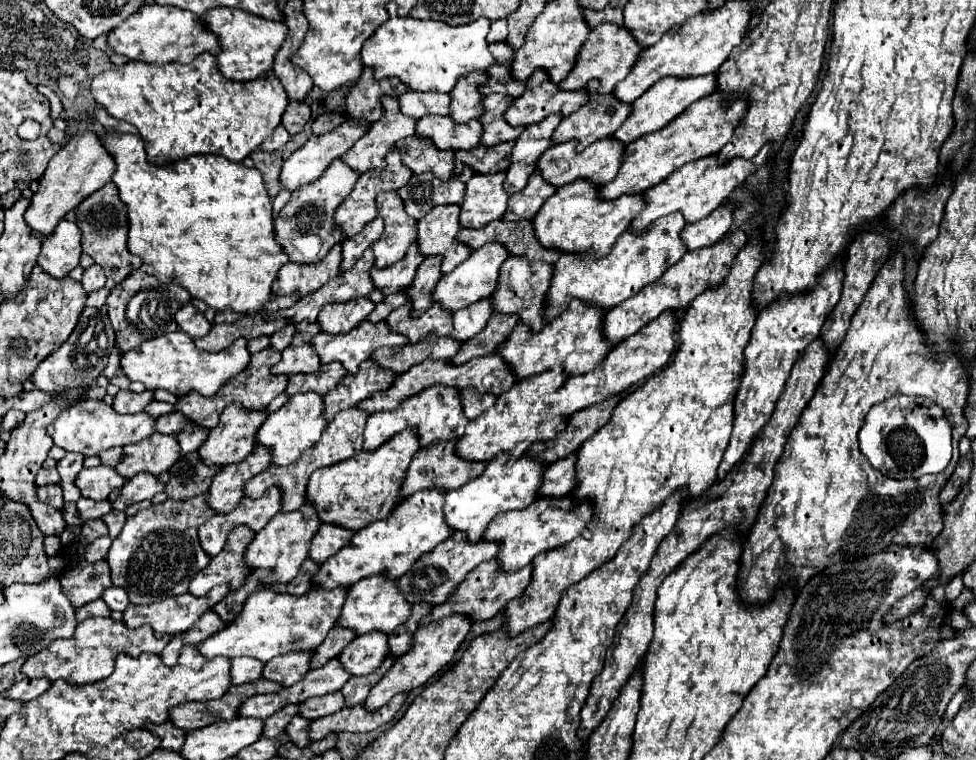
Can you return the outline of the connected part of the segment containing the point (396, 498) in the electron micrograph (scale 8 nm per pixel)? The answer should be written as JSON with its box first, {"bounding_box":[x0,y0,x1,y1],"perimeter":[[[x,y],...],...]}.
{"bounding_box":[306,430,418,530],"perimeter":[[[404,430],[386,442],[386,446],[380,446],[376,452],[362,450],[358,456],[348,458],[346,462],[336,462],[322,470],[314,470],[306,492],[308,502],[316,506],[322,522],[352,530],[360,530],[370,522],[384,520],[404,498],[400,492],[402,482],[418,448],[418,436],[414,430]]]}

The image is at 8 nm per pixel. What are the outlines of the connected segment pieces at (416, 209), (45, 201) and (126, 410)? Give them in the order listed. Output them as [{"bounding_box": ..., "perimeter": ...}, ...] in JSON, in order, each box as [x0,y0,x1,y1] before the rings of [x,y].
[{"bounding_box":[398,174,440,218],"perimeter":[[[414,174],[410,178],[410,182],[406,186],[402,186],[398,190],[400,198],[404,200],[406,204],[406,212],[412,216],[412,218],[424,218],[426,212],[430,212],[430,208],[434,208],[434,200],[430,198],[430,194],[434,192],[434,188],[438,186],[440,180],[434,180],[432,174]]]},{"bounding_box":[24,132,116,236],"perimeter":[[[82,132],[70,136],[70,140],[62,146],[62,150],[54,154],[50,166],[46,168],[46,174],[40,178],[40,188],[32,196],[32,204],[24,214],[26,222],[34,232],[48,236],[68,210],[74,210],[86,196],[90,196],[106,182],[110,182],[114,170],[116,170],[116,162],[110,156],[110,152],[104,148],[100,134]]]},{"bounding_box":[112,390,154,414],"perimeter":[[[120,390],[114,396],[112,408],[118,414],[136,414],[136,412],[142,412],[152,400],[154,400],[152,390],[144,390],[142,394],[136,394],[136,392],[130,392],[130,390]]]}]

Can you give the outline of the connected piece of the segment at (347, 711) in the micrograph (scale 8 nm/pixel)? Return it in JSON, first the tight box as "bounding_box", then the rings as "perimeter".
{"bounding_box":[310,692,408,740],"perimeter":[[[402,692],[386,708],[378,708],[378,710],[368,710],[364,704],[356,704],[356,706],[346,706],[346,708],[338,710],[336,714],[322,716],[310,724],[310,738],[322,740],[328,736],[328,732],[342,732],[342,730],[370,732],[370,730],[394,720],[394,714],[384,716],[384,712],[388,712],[388,710],[398,712],[400,706],[404,704],[406,696],[408,694]]]}

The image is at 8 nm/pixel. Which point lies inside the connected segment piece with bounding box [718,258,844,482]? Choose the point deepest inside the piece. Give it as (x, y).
(781, 333)

